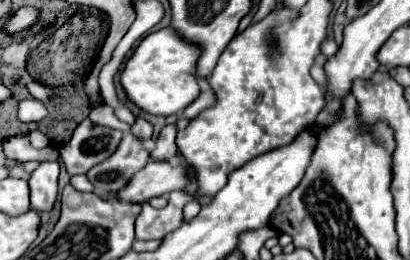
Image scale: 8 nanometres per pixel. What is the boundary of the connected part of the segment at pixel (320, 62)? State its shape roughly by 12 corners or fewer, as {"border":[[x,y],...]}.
{"border":[[318,55],[312,67],[312,77],[320,85],[328,81],[324,63],[328,57]]}

